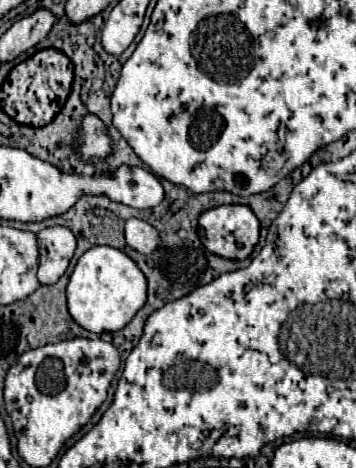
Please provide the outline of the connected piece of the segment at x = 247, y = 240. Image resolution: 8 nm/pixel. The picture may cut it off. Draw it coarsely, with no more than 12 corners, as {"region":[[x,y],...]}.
{"region":[[247,205],[199,217],[199,239],[215,255],[245,259],[259,241]]}

